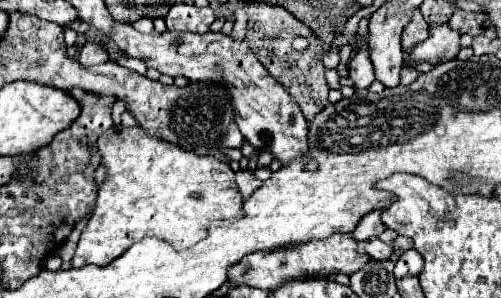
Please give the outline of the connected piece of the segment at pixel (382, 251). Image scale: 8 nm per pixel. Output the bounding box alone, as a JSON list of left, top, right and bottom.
[358,237,394,261]

